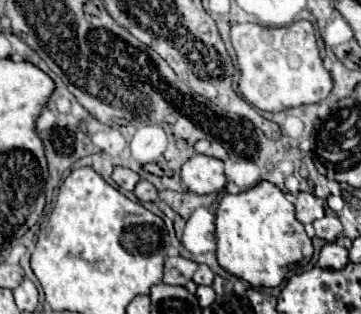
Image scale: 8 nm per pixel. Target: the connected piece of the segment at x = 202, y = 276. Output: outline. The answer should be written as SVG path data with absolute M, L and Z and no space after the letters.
M200 264L198 266L198 272L194 274L194 278L192 278L196 284L206 284L206 286L210 286L212 282L214 282L214 272L206 266L206 264Z

